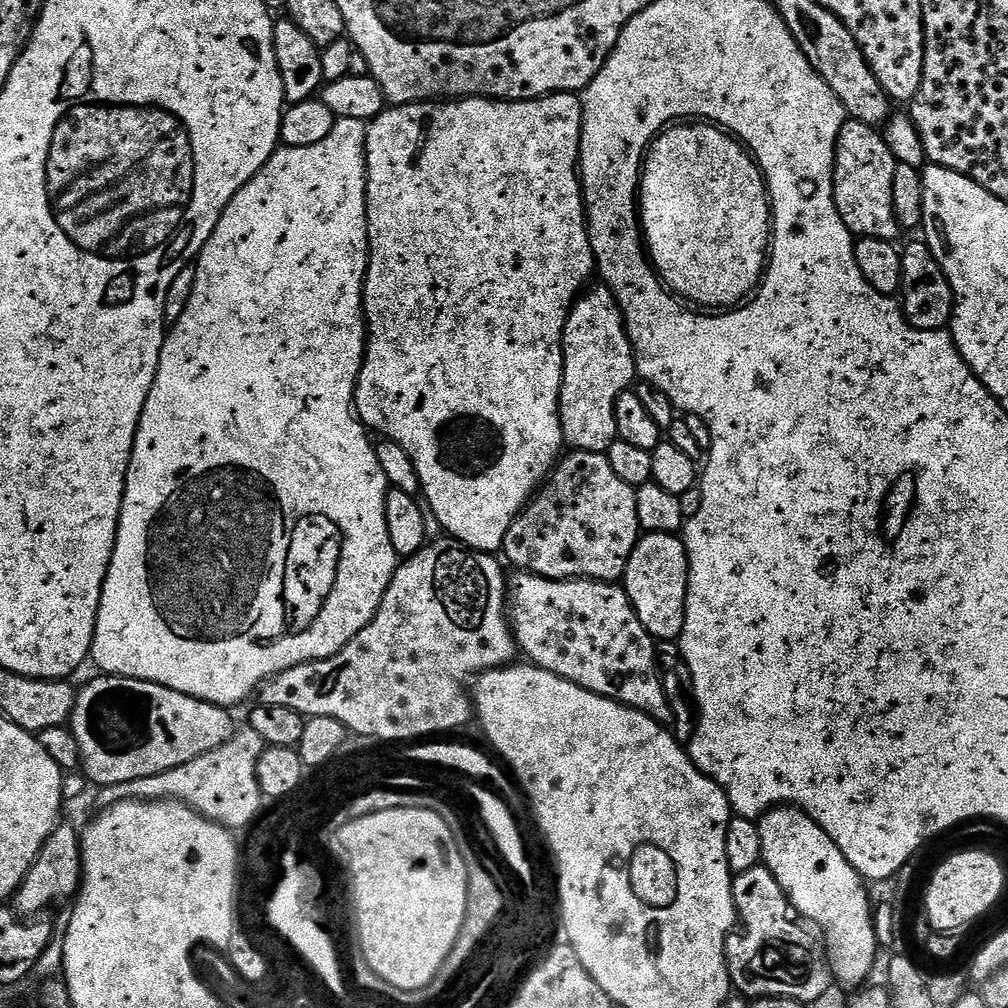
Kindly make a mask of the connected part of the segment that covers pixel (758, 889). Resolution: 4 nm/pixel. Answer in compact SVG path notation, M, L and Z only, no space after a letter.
M763 866L739 873L732 882L732 897L740 929L729 935L724 954L728 957L733 989L744 998L780 996L798 1000L805 1006L822 999L834 984L829 958L817 937L812 937L794 915L774 874Z

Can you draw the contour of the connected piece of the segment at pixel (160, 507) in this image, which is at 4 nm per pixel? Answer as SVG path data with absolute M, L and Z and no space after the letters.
M354 118L337 119L334 130L330 130L328 137L322 138L322 142L318 142L318 146L281 147L268 159L264 169L234 194L234 198L227 204L218 226L214 226L214 233L207 240L206 246L200 251L200 255L195 261L194 290L190 294L190 302L186 302L186 310L182 310L182 318L178 318L178 322L167 329L154 386L146 398L146 406L140 415L140 425L136 428L136 441L128 463L128 480L124 484L124 505L120 511L120 522L116 525L116 545L112 551L112 561L108 567L102 598L98 606L98 618L90 653L91 663L96 663L100 667L99 671L105 676L125 676L135 680L154 682L158 686L178 690L182 694L205 700L211 704L233 706L232 704L242 703L252 691L253 695L261 685L277 676L279 672L285 672L299 664L308 664L311 660L325 660L338 654L376 617L376 611L390 586L392 575L396 573L398 557L390 542L390 534L386 530L386 498L390 491L390 485L378 462L378 454L373 440L370 440L369 429L360 423L360 417L354 411L357 379L360 377L360 368L364 364L364 353L367 352L367 323L364 318L364 281L368 275L369 254L368 157L364 154L367 137L368 124L365 121Z

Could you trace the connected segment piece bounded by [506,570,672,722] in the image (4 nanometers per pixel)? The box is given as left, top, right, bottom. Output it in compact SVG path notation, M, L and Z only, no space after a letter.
M516 570L507 577L506 580L506 608L510 613L510 627L512 635L516 638L517 649L521 653L524 652L529 661L538 668L545 668L554 674L558 674L562 678L566 678L570 682L574 682L578 686L582 686L586 690L590 690L599 696L605 696L611 700L617 700L618 703L626 705L628 708L636 708L639 712L645 712L647 716L661 722L671 721L672 711L666 702L666 694L664 693L664 682L662 679L662 669L658 663L658 644L652 639L651 634L646 630L646 626L642 626L642 622L638 618L638 614L634 610L634 606L630 602L627 592L619 583L609 582L606 580L590 580L587 578L577 578L574 580L551 580L545 576L536 576L532 572Z

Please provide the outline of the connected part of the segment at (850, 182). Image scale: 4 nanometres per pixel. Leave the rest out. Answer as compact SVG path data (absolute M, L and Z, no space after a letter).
M845 119L840 136L836 139L836 169L830 187L838 214L842 222L846 222L853 237L869 236L879 240L899 241L902 229L894 218L896 165L888 144L875 127L860 120Z

